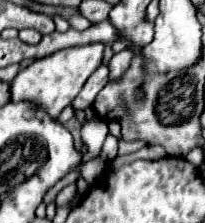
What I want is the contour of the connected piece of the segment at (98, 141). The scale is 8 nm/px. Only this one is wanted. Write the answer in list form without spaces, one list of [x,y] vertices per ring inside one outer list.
[[[87,120],[83,124],[83,128],[81,128],[81,140],[85,146],[83,162],[99,156],[101,146],[105,142],[105,134],[107,134],[107,124],[103,120]]]

